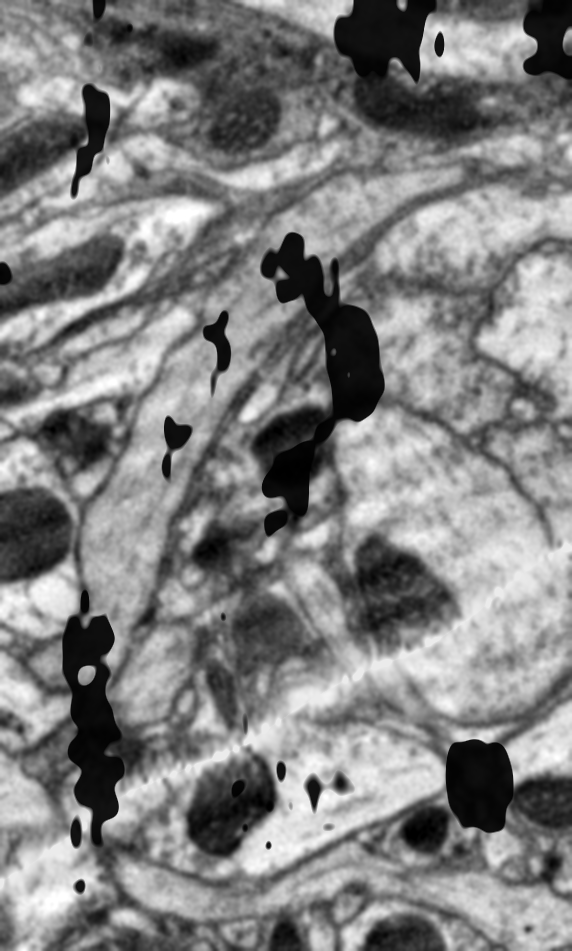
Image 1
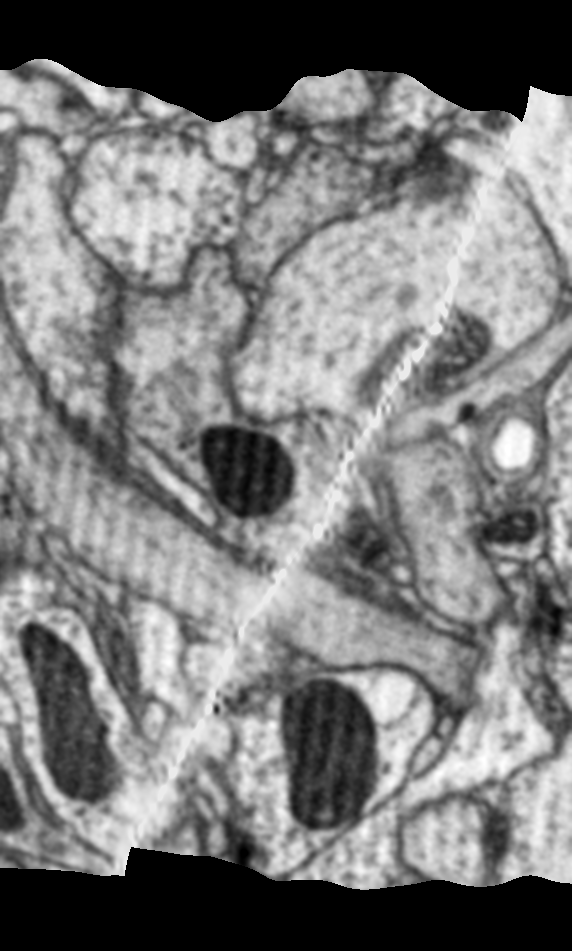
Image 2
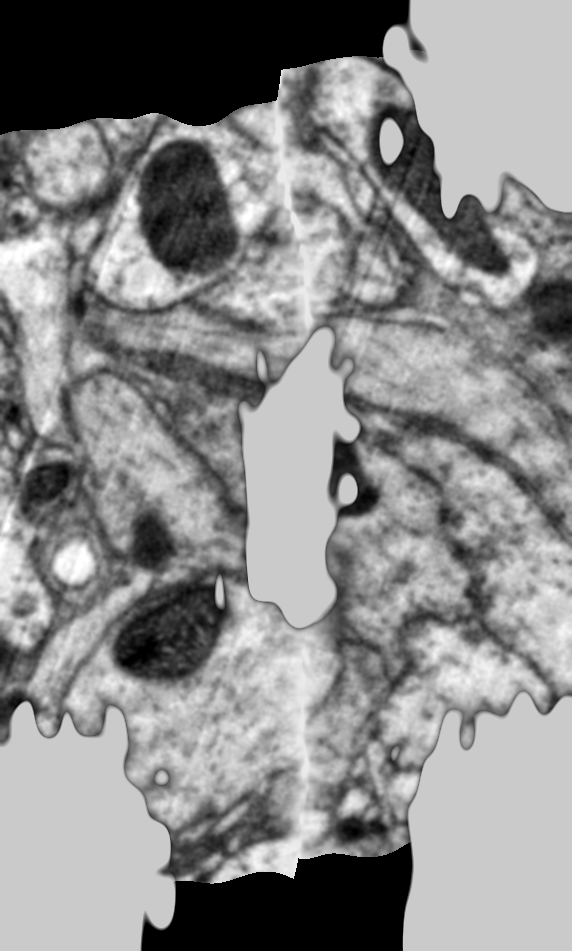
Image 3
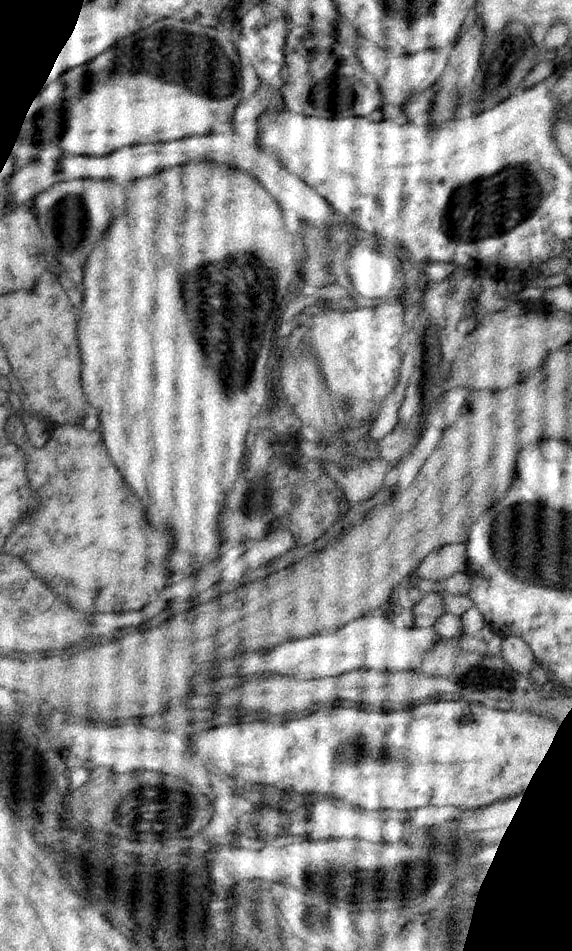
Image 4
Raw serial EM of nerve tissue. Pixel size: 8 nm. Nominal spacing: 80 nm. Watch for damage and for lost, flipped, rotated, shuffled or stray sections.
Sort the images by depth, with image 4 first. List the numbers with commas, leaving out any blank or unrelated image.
4, 1, 2, 3

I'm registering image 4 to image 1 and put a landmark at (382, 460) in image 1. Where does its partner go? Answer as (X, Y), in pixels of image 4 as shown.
(184, 447)

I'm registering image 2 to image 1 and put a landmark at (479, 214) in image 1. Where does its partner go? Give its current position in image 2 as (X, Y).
(29, 268)

